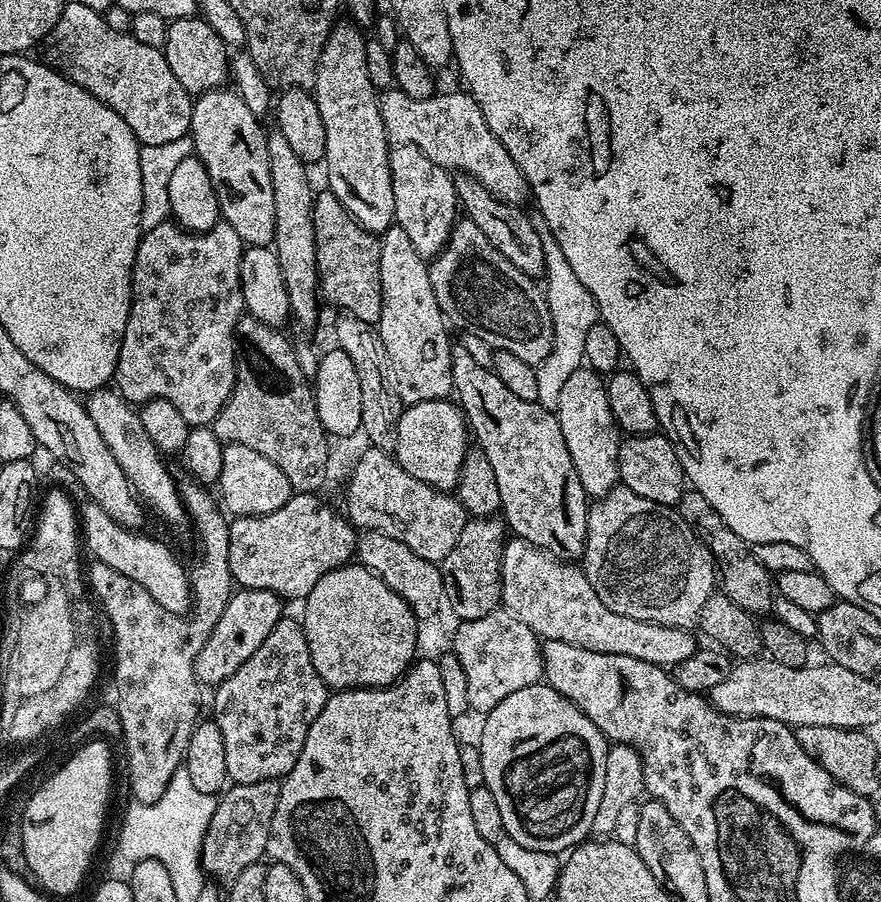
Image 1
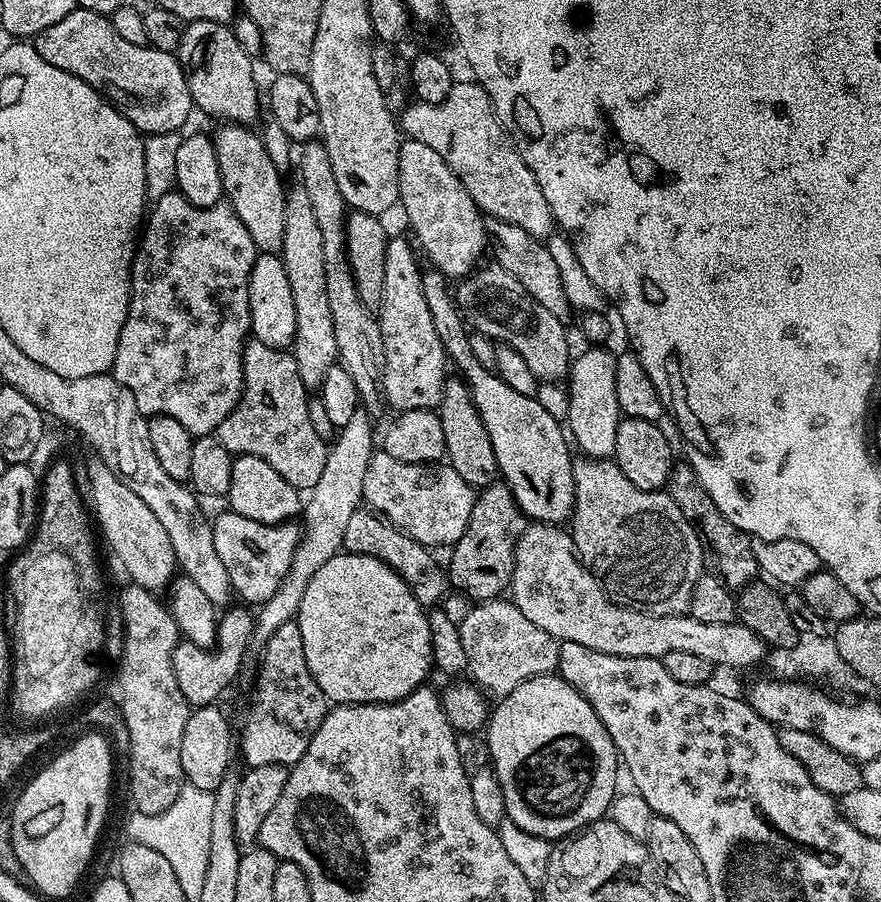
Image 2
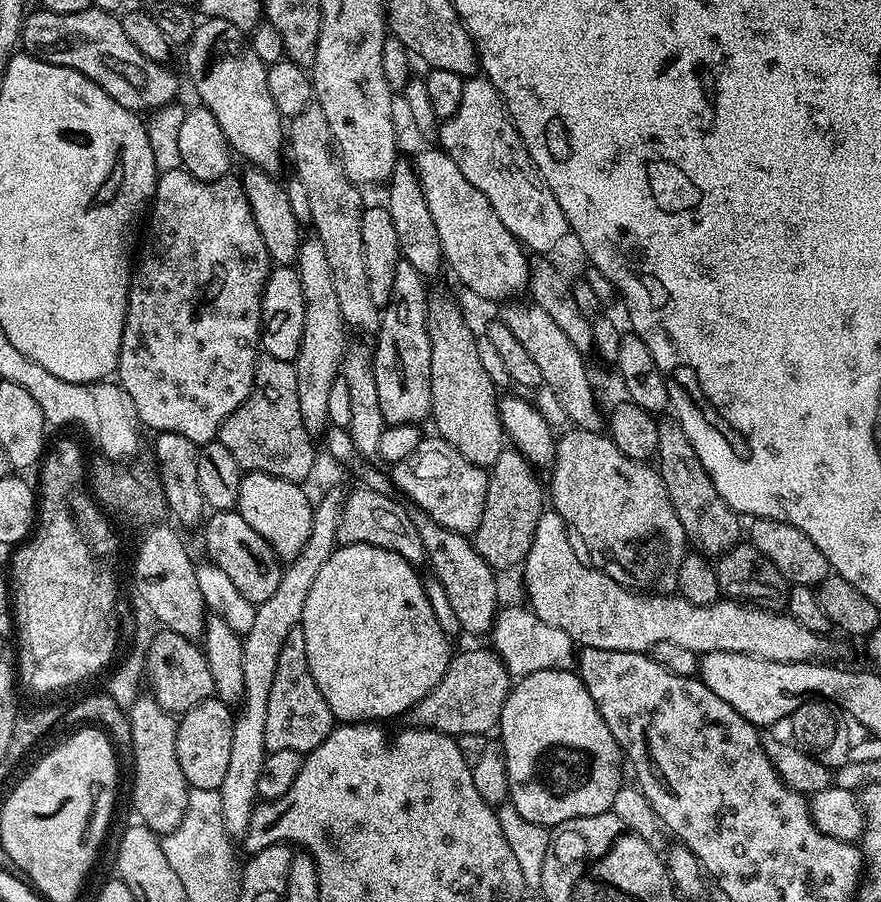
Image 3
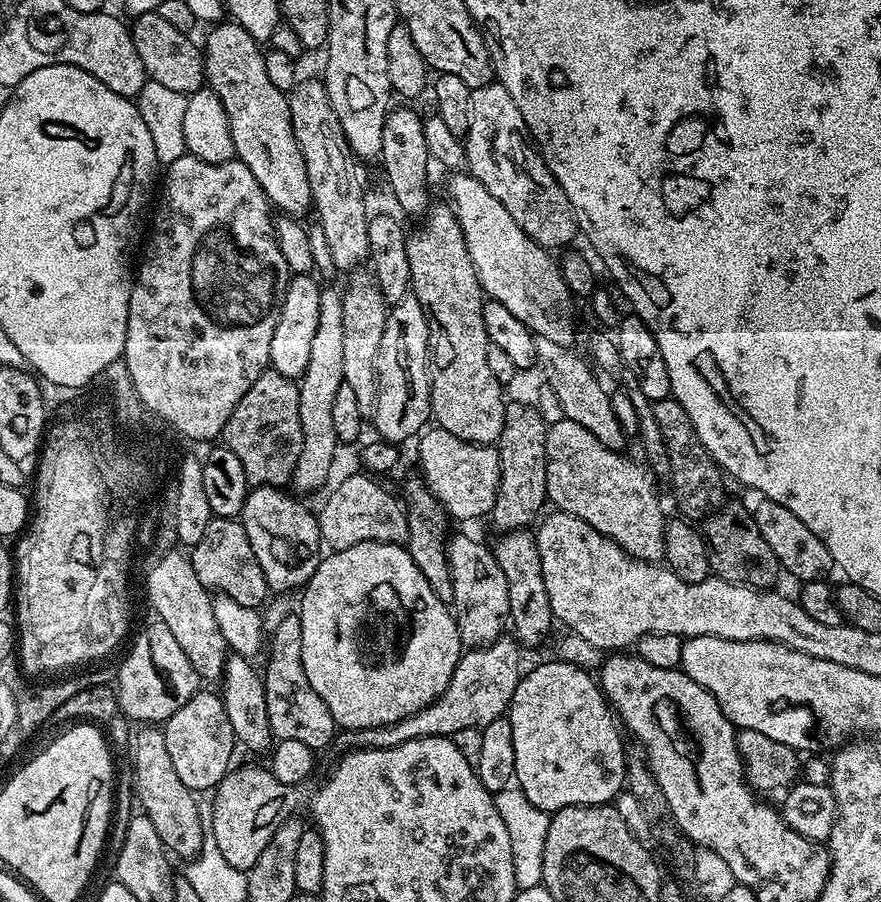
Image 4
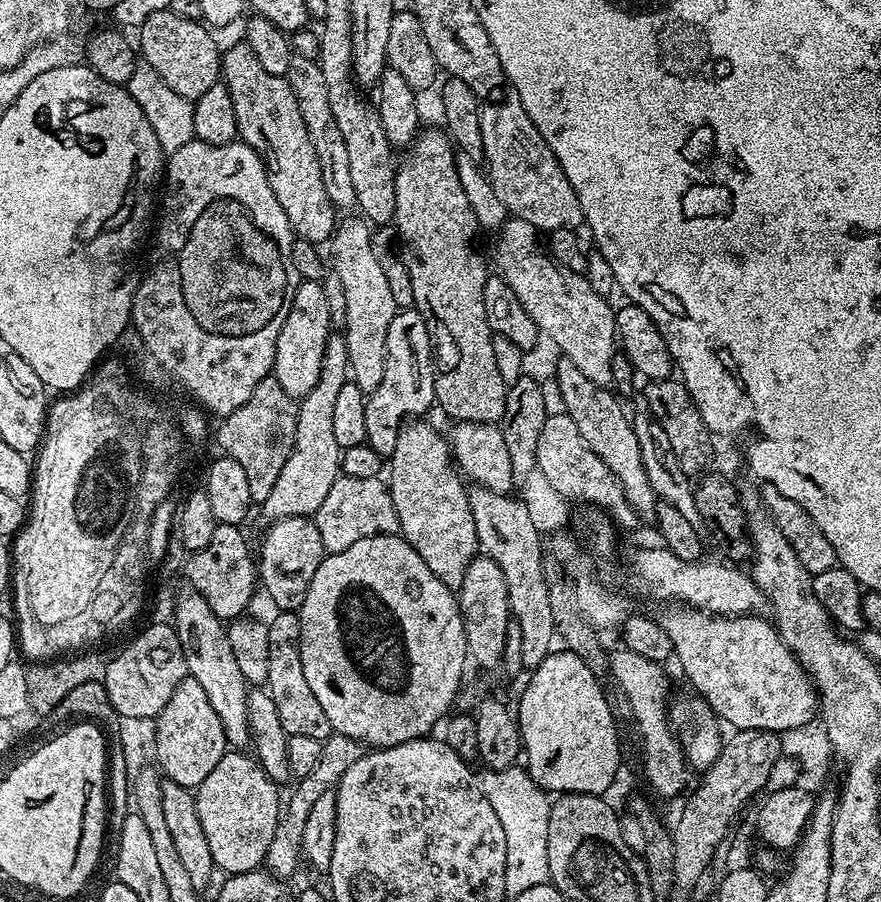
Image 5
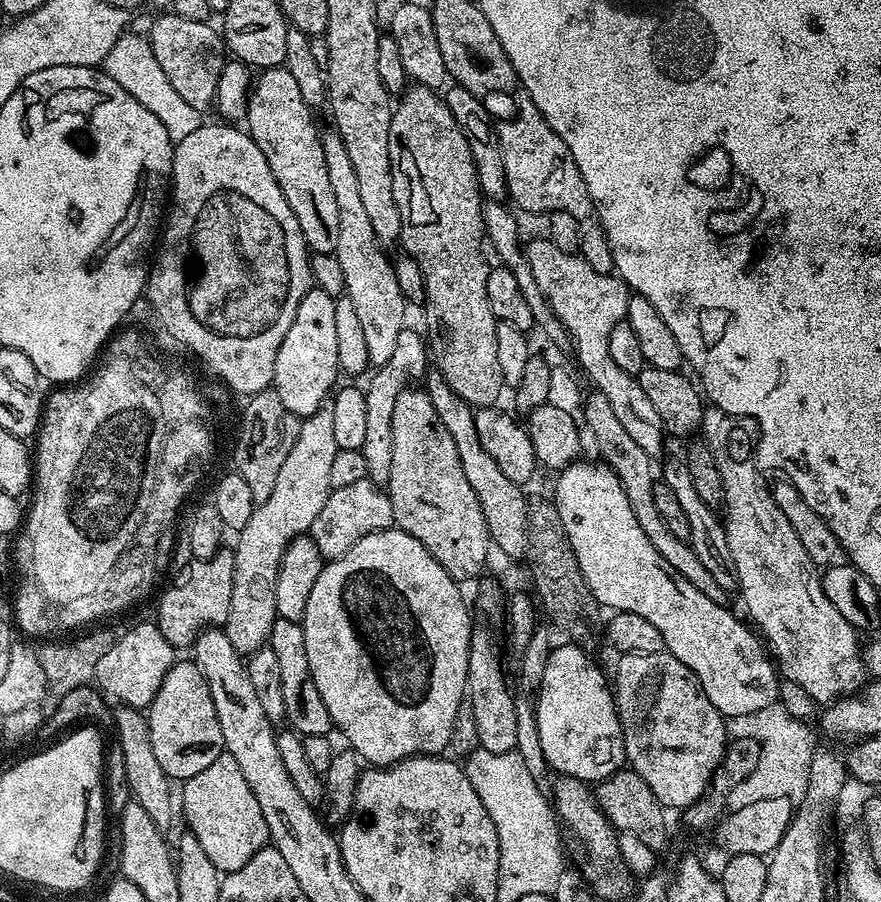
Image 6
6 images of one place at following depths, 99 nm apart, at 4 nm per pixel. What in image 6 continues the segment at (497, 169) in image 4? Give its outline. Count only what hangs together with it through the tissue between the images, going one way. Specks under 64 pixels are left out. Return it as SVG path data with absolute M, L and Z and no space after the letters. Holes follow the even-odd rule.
M520 90L515 96L516 117L498 128L498 143L506 170L507 199L513 200L524 212L565 212L574 214L576 220L587 221L587 216L591 217L594 212L590 190L586 190L586 182L566 142L554 134L550 122L542 118L528 92Z

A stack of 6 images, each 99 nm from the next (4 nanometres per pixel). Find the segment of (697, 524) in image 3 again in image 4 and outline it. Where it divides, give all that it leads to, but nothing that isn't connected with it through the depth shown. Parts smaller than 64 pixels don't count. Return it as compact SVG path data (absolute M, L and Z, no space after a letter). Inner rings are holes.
M657 400L652 409L658 430L662 430L662 442L666 442L666 454L670 458L667 479L672 480L672 496L680 507L679 515L689 522L703 521L704 517L712 515L725 503L722 469L712 461L706 446L702 446L694 430L694 422L690 422L690 414L682 410L677 400Z

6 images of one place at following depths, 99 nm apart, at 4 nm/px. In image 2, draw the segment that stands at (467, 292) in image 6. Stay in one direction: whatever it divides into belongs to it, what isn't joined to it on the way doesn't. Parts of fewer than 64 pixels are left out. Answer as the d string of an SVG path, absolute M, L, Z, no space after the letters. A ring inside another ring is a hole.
M459 378L445 379L442 390L442 402L438 409L442 432L446 434L447 463L458 470L458 475L466 478L466 482L474 489L483 490L497 483L498 469L494 458L494 446L490 446L490 434L486 434L486 426L482 426L482 418L470 398L470 390Z

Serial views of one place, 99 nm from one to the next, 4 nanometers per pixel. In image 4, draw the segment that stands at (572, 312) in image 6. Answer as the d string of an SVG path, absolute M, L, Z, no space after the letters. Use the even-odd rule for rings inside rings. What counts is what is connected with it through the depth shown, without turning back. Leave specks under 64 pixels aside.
M453 171L448 177L447 203L456 215L464 235L470 262L478 274L478 282L485 297L502 302L518 322L530 329L535 337L545 336L550 342L571 345L576 328L572 325L572 291L560 273L559 263L551 260L549 249L534 242L510 218L510 210L467 171Z

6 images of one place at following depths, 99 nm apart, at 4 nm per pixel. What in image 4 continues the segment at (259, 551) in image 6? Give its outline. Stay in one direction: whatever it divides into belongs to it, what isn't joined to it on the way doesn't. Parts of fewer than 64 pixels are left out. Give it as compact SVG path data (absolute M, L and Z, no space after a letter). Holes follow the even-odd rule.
M324 286L318 298L318 328L314 333L310 349L310 363L298 378L298 418L302 418L302 454L298 454L298 466L290 481L297 493L316 492L328 480L332 472L332 463L336 460L338 441L334 434L334 397L338 395L338 386L344 384L342 365L344 364L344 333L342 327L341 289Z

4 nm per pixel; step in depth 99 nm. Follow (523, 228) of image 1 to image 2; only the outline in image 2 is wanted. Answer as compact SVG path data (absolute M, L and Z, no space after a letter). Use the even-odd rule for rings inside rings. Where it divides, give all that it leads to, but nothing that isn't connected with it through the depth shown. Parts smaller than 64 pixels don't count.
M492 218L487 221L486 227L491 251L496 251L495 263L510 270L510 274L514 274L514 278L522 282L526 294L530 294L534 302L546 306L546 310L550 310L554 318L567 321L568 315L573 315L574 310L568 304L566 290L562 290L562 274L554 263L554 254L550 254L547 243L539 236L526 234L526 230L522 230L522 226L514 226L514 222Z

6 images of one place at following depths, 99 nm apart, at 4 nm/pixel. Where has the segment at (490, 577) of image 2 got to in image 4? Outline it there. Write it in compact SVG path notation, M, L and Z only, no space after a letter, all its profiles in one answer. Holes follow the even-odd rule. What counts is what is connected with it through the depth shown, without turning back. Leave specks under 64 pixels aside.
M512 403L505 407L504 425L498 441L500 485L490 513L490 521L492 520L493 526L497 528L497 533L503 534L527 529L529 526L535 525L538 517L545 511L544 504L546 505L548 500L548 487L546 486L547 433L548 425L541 418L539 407L532 405L531 408L528 404Z

